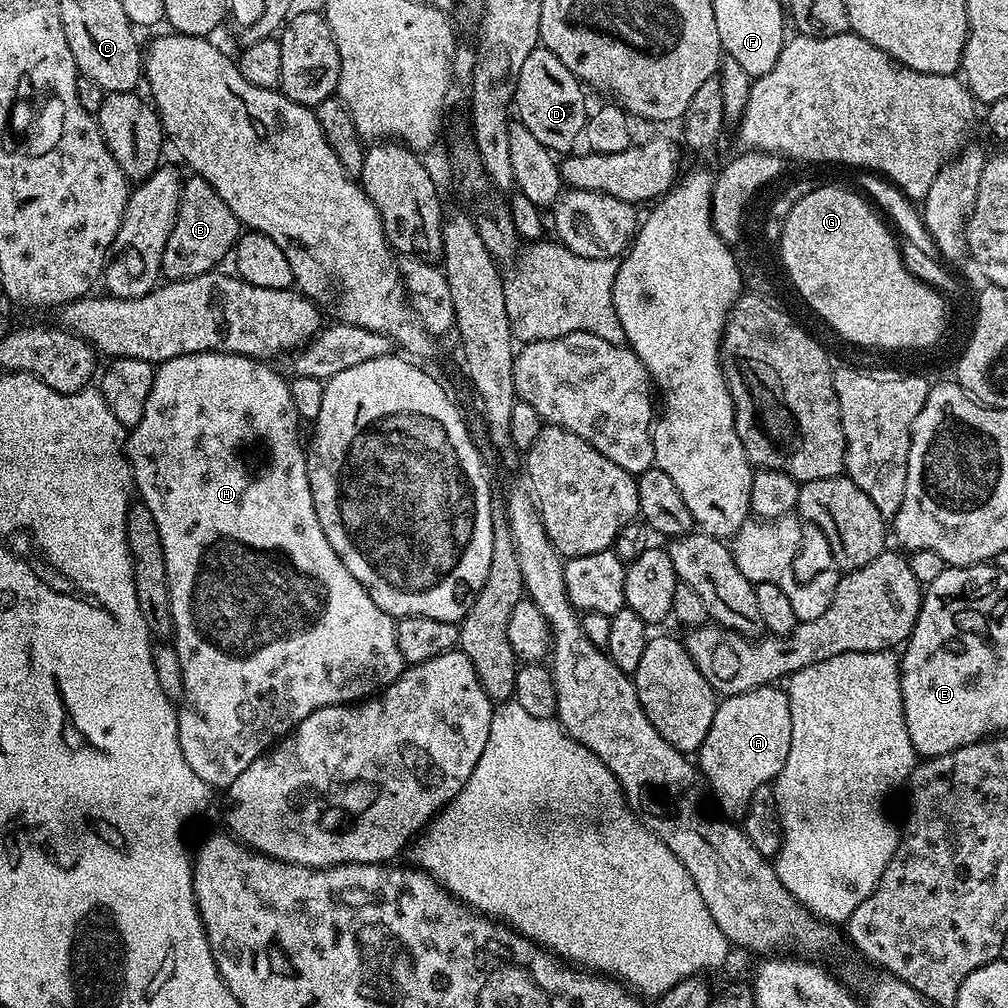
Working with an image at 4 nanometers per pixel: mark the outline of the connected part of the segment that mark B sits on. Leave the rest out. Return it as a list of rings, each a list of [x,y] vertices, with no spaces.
[[[195,174],[189,177],[184,180],[174,230],[170,230],[170,238],[166,238],[166,250],[162,250],[160,270],[163,279],[168,282],[189,280],[219,269],[227,256],[229,259],[236,241],[242,235],[240,219],[232,213],[230,206],[226,206],[226,202],[222,202],[222,198],[218,198],[218,194],[214,194],[210,182]]]

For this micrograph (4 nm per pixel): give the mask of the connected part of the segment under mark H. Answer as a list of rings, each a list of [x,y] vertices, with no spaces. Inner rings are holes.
[[[229,352],[182,354],[178,358],[170,358],[166,362],[155,365],[154,386],[150,386],[150,398],[146,398],[146,410],[142,410],[142,418],[126,436],[126,451],[128,464],[132,468],[134,488],[139,499],[150,510],[150,514],[158,526],[158,538],[162,538],[162,554],[166,558],[166,582],[170,590],[170,614],[172,615],[171,639],[174,641],[174,647],[178,654],[178,662],[182,664],[182,686],[184,687],[184,698],[176,713],[178,742],[182,746],[182,755],[186,757],[186,763],[190,765],[190,770],[194,770],[194,774],[198,774],[198,778],[202,778],[202,782],[206,782],[213,790],[227,788],[230,782],[234,782],[234,778],[238,778],[238,774],[242,774],[242,770],[246,770],[246,766],[250,766],[250,762],[254,762],[254,758],[258,758],[264,751],[273,747],[277,741],[287,736],[314,710],[328,708],[331,704],[351,704],[371,698],[381,690],[390,687],[403,674],[406,667],[402,654],[398,650],[393,617],[387,616],[378,606],[374,606],[374,598],[370,598],[370,594],[366,594],[362,582],[358,582],[358,578],[354,578],[354,574],[350,574],[350,570],[346,570],[346,566],[342,566],[342,558],[338,558],[338,554],[334,554],[334,546],[330,546],[330,542],[326,542],[326,534],[322,534],[322,522],[318,522],[318,514],[314,510],[314,502],[310,494],[306,448],[302,440],[300,444],[300,436],[296,433],[300,428],[300,412],[296,409],[296,400],[292,397],[287,382],[274,369],[267,368],[268,366],[267,363],[254,360],[251,356],[239,356]],[[247,444],[257,444],[260,447],[261,464],[253,472],[251,466],[244,461],[243,452]]]

